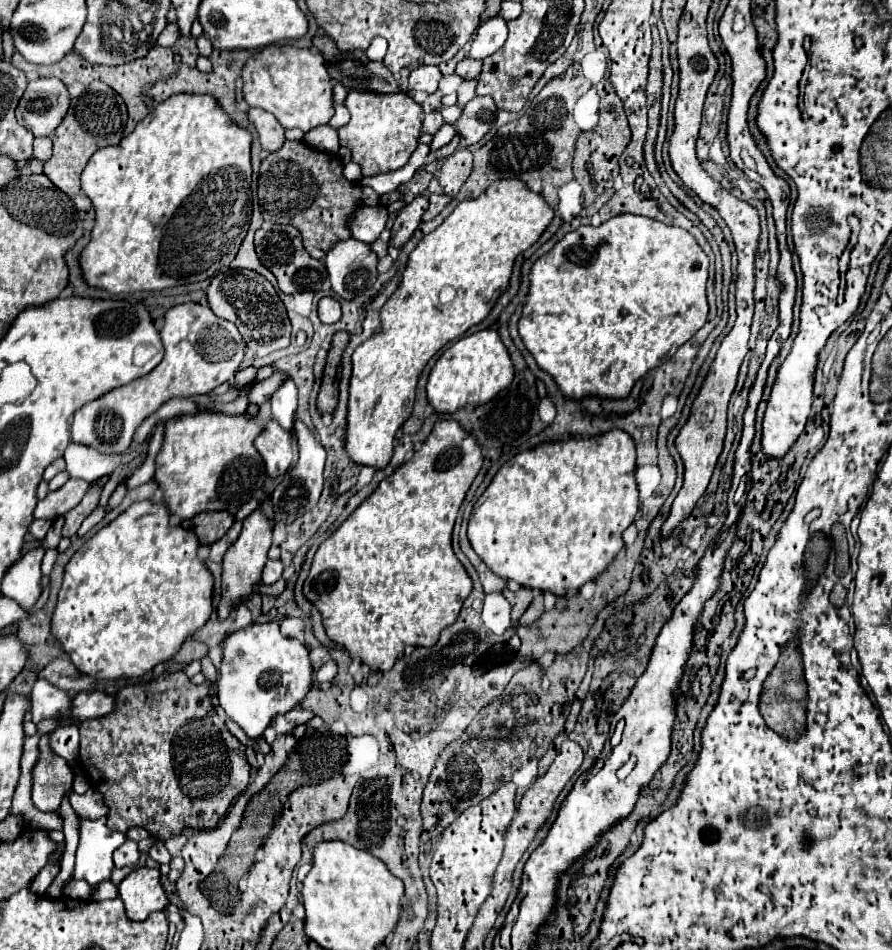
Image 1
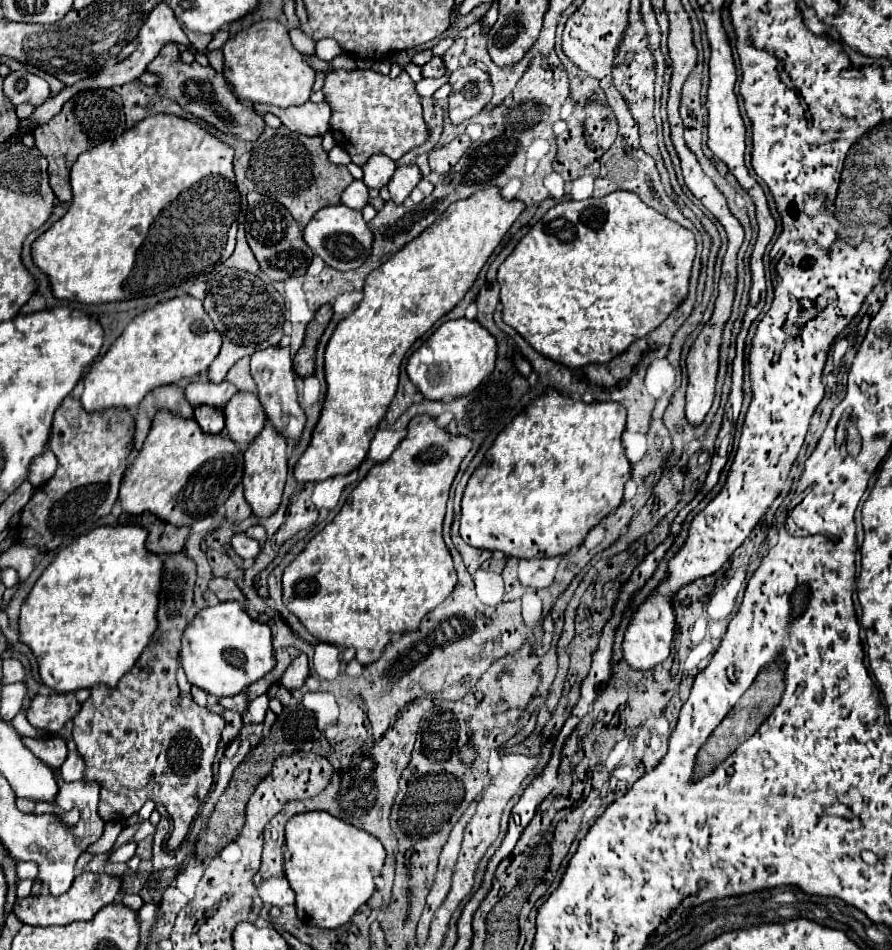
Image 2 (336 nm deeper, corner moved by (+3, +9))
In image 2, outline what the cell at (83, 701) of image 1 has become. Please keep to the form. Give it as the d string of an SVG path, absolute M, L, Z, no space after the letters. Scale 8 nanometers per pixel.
M39 694L33 698L31 708L27 710L27 720L31 726L41 730L59 730L67 720L79 712L81 704L75 700L75 694Z

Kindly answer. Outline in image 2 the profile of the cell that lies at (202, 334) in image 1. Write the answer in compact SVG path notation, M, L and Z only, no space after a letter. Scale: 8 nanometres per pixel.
M179 296L161 302L155 308L135 316L109 352L91 366L83 378L85 390L81 394L81 404L91 412L107 408L133 410L155 386L199 376L209 368L219 350L221 334L203 310L201 300L193 296Z

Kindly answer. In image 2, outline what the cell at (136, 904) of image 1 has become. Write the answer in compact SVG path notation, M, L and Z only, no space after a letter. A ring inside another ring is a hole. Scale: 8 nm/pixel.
M83 872L75 878L75 886L71 886L71 890L59 898L51 896L51 894L41 894L41 896L27 896L23 900L15 902L13 912L31 926L53 926L53 924L71 924L75 920L89 920L93 918L103 906L109 906L117 900L117 896L121 894L121 876L113 876L113 874L95 874L95 872ZM97 880L99 888L91 890L91 882Z

